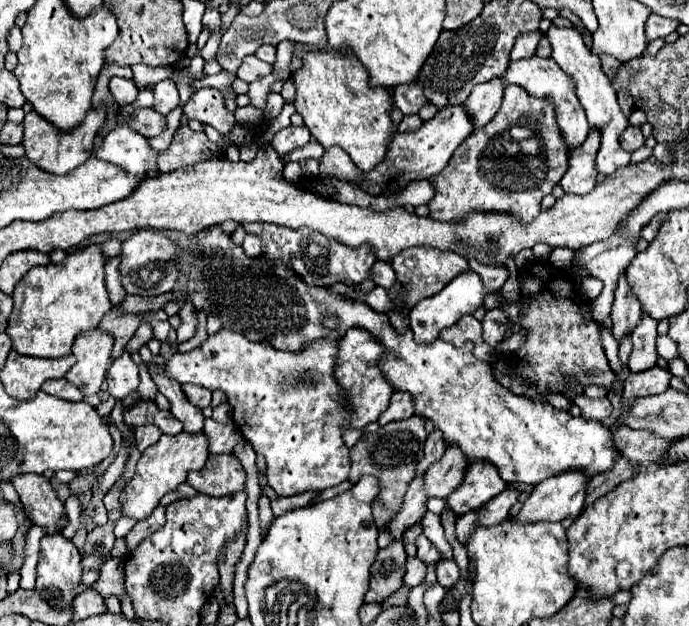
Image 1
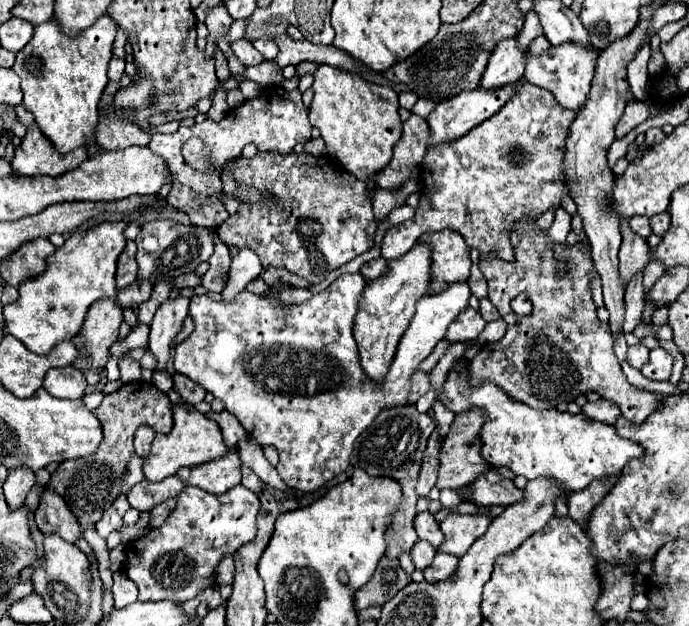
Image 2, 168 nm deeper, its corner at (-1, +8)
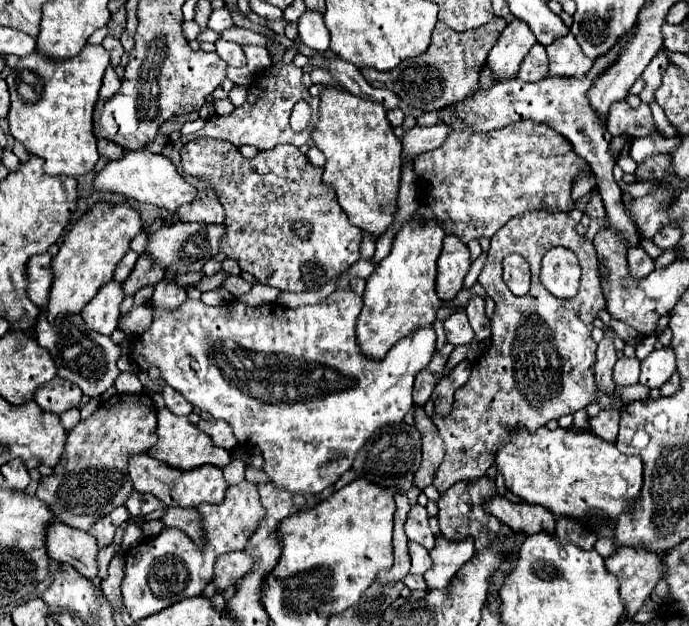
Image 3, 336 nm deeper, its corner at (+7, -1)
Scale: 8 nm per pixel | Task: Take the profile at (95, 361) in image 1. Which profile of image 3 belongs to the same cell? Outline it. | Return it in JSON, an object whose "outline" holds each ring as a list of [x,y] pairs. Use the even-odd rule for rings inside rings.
{"outline":[[[110,281],[108,285],[104,285],[80,313],[86,321],[86,327],[100,335],[112,335],[112,331],[118,327],[122,301],[122,283]]]}

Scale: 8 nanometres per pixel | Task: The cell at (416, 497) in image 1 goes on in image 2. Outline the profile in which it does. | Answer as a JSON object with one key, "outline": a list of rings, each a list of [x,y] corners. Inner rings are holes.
{"outline":[[[436,428],[432,432],[432,436],[428,438],[428,448],[424,452],[424,460],[422,460],[422,468],[420,468],[420,478],[418,478],[418,484],[416,484],[418,496],[428,496],[428,492],[436,484],[438,466],[440,466],[440,460],[438,460],[440,444],[442,444],[442,436],[440,436],[440,432]]]}

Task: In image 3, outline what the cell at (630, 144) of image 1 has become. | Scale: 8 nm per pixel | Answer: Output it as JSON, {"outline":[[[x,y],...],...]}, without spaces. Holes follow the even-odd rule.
{"outline":[[[618,101],[616,105],[612,105],[612,113],[608,113],[606,129],[612,137],[646,137],[656,131],[656,125],[652,119],[652,111],[646,103],[642,103],[638,109],[632,109],[626,101]]]}

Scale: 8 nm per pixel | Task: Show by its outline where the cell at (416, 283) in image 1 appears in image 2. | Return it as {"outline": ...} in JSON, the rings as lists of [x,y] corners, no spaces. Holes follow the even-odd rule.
{"outline":[[[456,230],[428,232],[420,236],[420,242],[426,242],[432,246],[430,294],[438,294],[454,282],[468,280],[470,248]]]}

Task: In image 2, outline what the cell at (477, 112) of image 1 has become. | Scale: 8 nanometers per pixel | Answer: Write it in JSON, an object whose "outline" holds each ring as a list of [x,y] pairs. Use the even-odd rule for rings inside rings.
{"outline":[[[516,36],[500,40],[494,48],[486,72],[482,76],[484,88],[502,88],[506,84],[518,82],[524,76],[524,50],[518,46]]]}

